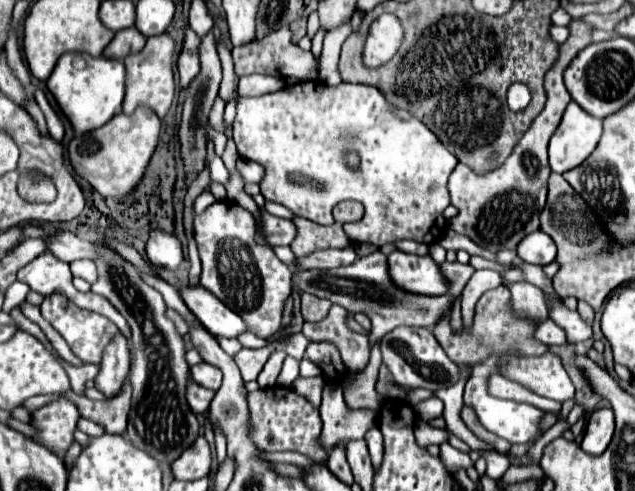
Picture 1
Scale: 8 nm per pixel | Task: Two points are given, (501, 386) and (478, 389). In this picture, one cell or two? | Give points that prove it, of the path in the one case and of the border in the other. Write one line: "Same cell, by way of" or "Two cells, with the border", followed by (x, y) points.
Two cells, with the border (503, 375), (493, 375), (489, 381), (489, 391), (494, 396), (532, 404), (532, 406), (537, 406), (545, 411)

